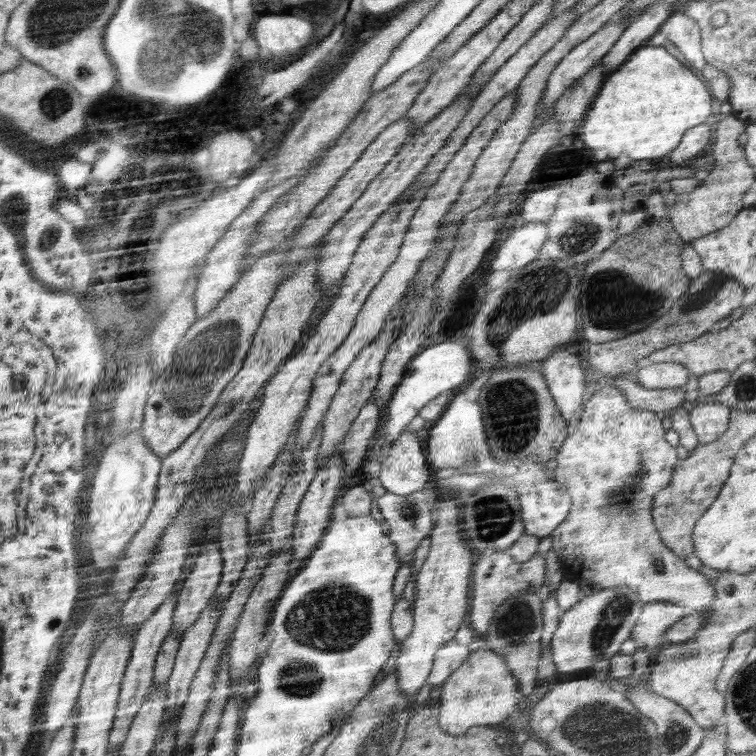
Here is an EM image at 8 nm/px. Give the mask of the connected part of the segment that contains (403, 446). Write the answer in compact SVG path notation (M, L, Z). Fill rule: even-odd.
M406 432L389 446L378 477L388 492L408 496L424 490L430 480L430 469L418 438L414 433Z

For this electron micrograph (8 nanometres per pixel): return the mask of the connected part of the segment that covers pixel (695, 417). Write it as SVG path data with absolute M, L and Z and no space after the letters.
M695 403L689 412L689 422L697 433L699 445L717 441L729 428L730 408L717 403Z

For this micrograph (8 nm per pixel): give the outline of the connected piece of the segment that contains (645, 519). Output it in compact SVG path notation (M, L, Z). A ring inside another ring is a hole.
M607 384L595 392L595 394L583 404L584 410L580 410L577 416L577 421L571 426L569 436L566 437L560 452L557 454L556 468L553 469L556 482L560 486L564 486L566 494L570 494L573 499L573 506L569 510L569 516L565 519L552 536L552 549L556 552L557 556L562 558L561 566L567 572L567 575L575 580L588 580L588 582L596 582L602 588L608 588L616 585L626 585L630 587L638 595L638 598L645 605L654 601L670 601L673 603L680 603L687 608L688 611L703 612L712 601L714 601L714 586L710 586L710 580L706 578L697 569L690 568L681 556L674 554L664 543L659 536L659 533L654 527L652 519L652 504L654 504L654 496L656 492L660 492L662 488L666 488L672 480L672 468L678 463L678 452L666 442L664 438L664 428L662 428L662 420L656 418L656 412L650 410L637 410L630 406L627 396L619 390Z

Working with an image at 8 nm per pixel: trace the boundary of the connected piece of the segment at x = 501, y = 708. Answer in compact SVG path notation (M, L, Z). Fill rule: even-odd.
M485 646L470 653L459 670L446 678L441 685L437 702L442 729L450 734L464 734L472 726L496 726L512 714L518 714L526 705L526 695L518 689L518 678L511 674L502 655Z

